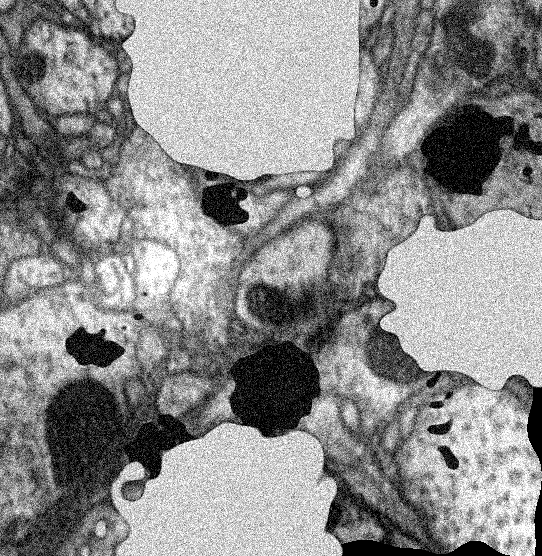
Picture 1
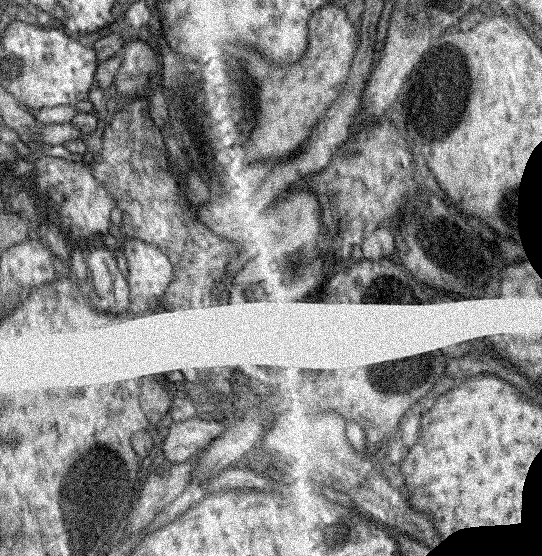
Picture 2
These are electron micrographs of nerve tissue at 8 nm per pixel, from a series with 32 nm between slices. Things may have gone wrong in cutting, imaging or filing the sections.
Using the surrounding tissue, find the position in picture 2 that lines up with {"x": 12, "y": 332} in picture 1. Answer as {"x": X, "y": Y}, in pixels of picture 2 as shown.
{"x": 16, "y": 397}

